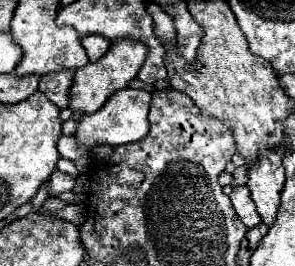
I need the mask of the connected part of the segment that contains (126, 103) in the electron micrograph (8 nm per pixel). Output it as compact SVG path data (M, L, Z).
M131 87L121 89L111 99L107 99L107 103L99 111L81 117L75 137L79 139L79 143L83 143L87 147L127 145L131 141L141 141L149 133L149 121L147 121L149 105L151 105L151 93L149 91L131 89Z

